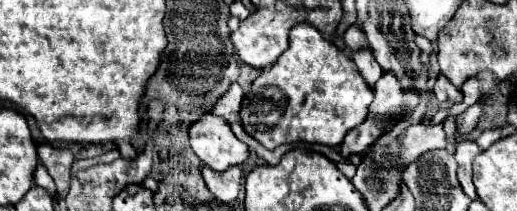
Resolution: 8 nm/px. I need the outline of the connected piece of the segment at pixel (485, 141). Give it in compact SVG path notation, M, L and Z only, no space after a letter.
M493 128L493 130L485 130L481 132L481 136L475 140L483 150L487 150L493 142L497 142L501 138L501 130L499 128Z

